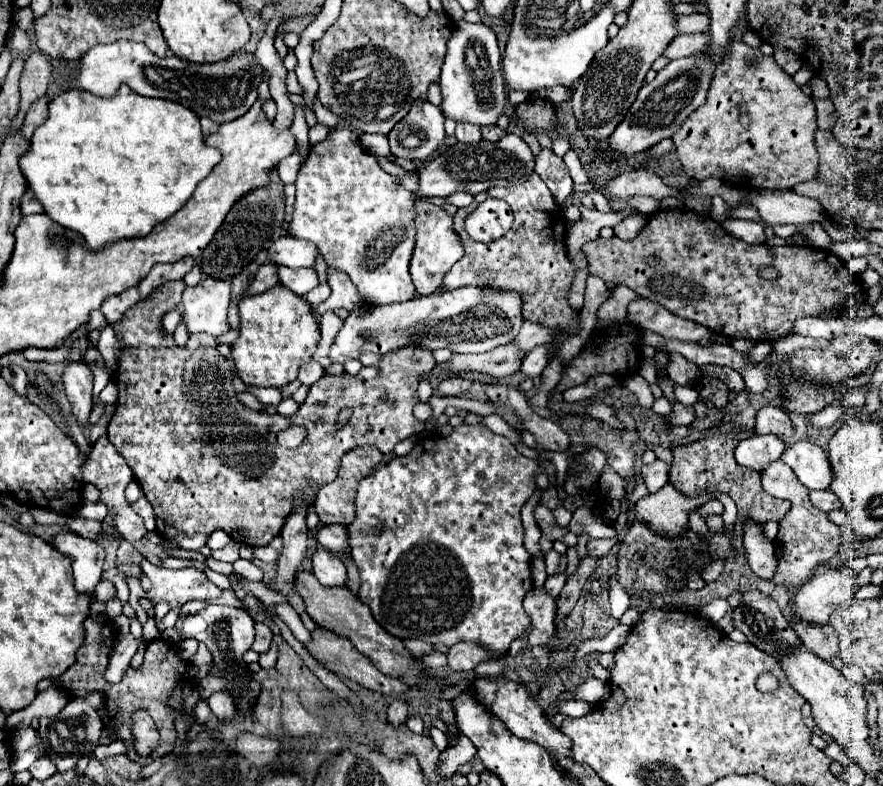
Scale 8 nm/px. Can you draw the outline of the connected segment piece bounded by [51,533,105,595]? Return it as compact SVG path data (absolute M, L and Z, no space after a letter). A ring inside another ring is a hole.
M57 533L51 543L57 551L73 559L75 589L79 593L93 595L95 585L99 583L103 573L103 559L105 559L103 547L75 533Z

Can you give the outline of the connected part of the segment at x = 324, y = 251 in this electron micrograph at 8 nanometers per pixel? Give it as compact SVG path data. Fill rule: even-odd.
M349 127L331 129L321 143L315 143L309 151L307 161L299 169L295 187L297 199L289 235L317 243L325 263L329 267L345 271L357 291L371 305L389 305L415 297L415 285L409 275L409 261L417 237L415 195L379 167L377 157L361 147L357 131Z

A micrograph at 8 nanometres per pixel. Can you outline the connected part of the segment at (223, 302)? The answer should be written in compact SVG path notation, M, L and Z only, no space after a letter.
M203 277L195 287L187 287L183 293L185 325L189 333L209 333L219 337L227 333L227 307L231 301L231 281L217 281Z

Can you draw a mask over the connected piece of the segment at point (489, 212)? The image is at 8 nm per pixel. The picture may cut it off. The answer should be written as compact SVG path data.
M487 199L465 219L465 229L475 241L485 243L501 237L509 229L511 221L513 213L505 201Z

